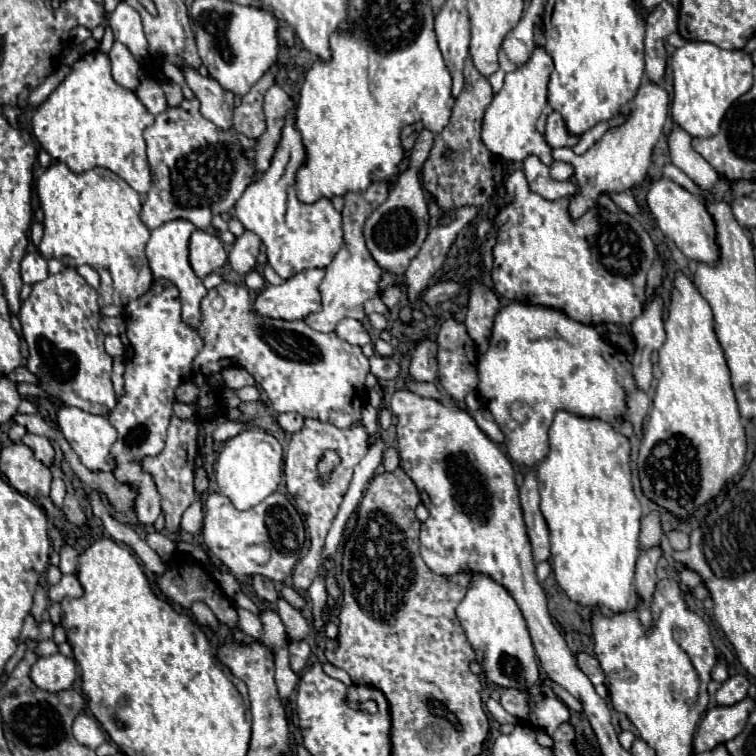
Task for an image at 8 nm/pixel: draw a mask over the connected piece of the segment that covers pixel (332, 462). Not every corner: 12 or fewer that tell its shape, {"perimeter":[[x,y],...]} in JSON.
{"perimeter":[[327,450],[317,462],[321,480],[337,468],[341,462],[335,450]]}

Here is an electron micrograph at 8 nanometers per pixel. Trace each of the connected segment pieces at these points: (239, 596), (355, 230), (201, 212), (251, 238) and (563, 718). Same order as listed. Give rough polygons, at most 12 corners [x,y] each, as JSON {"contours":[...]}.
{"contours":[[[237,592],[233,600],[237,606],[261,612],[247,594]],[[387,182],[345,194],[345,242],[325,268],[317,332],[345,316],[363,322],[377,296],[379,264],[363,224],[387,200]],[[197,98],[145,130],[149,230],[233,210],[255,140],[217,132]],[[245,230],[229,252],[237,274],[255,268],[261,240]],[[559,698],[533,704],[531,722],[553,734],[571,720]]]}

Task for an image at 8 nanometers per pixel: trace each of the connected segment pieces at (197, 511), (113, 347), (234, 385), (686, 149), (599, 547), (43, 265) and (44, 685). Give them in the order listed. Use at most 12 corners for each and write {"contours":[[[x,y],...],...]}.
{"contours":[[[201,498],[185,510],[181,530],[197,534],[203,524]],[[106,336],[105,350],[111,356],[123,356],[119,336]],[[237,366],[223,368],[221,376],[230,389],[255,385],[253,376]],[[681,128],[669,134],[671,162],[705,192],[719,174],[693,152]],[[557,412],[537,464],[557,584],[627,612],[629,440]],[[39,252],[21,260],[25,284],[37,284],[49,276],[47,260]],[[63,654],[39,658],[31,680],[47,692],[73,686],[77,664]]]}

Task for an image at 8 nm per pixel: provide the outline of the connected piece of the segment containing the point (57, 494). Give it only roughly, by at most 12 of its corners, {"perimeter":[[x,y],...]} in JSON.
{"perimeter":[[61,478],[51,484],[51,500],[57,508],[63,506],[65,484]]}

